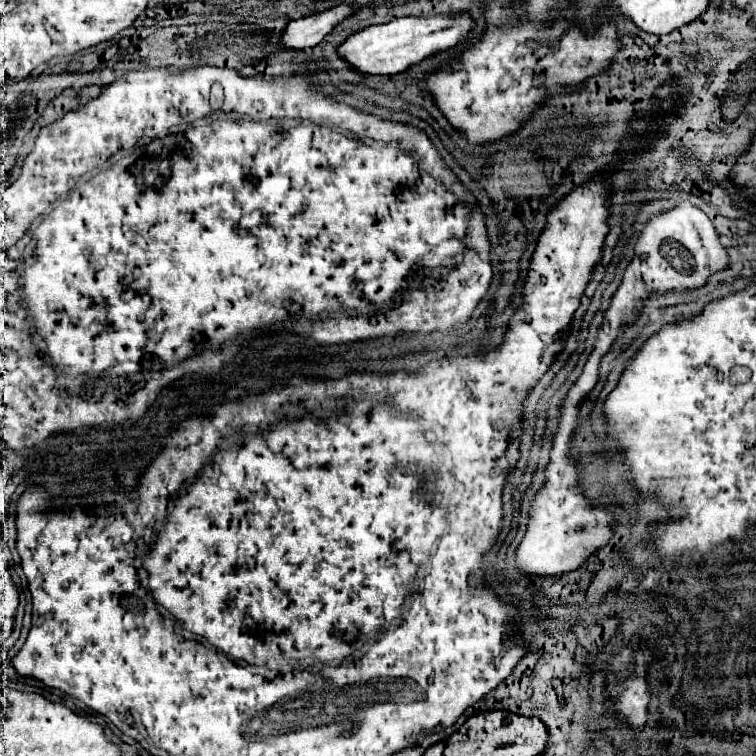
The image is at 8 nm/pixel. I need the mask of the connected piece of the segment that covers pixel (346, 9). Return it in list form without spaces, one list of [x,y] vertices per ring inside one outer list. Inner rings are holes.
[[[339,4],[335,8],[323,10],[319,14],[311,14],[299,20],[291,20],[283,34],[283,46],[285,48],[313,48],[317,46],[339,22],[347,20],[357,12],[355,4]]]

